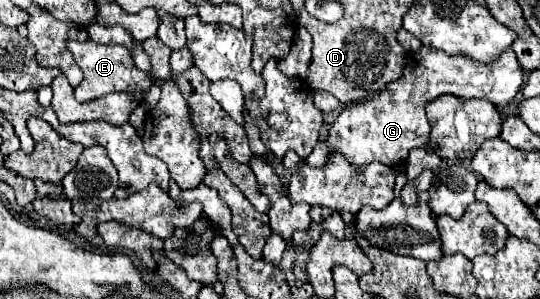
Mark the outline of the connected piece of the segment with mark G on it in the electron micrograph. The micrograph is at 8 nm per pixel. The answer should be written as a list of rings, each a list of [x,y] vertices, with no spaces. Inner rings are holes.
[[[422,46],[416,52],[408,52],[404,74],[398,80],[390,82],[368,102],[348,104],[330,128],[328,138],[316,144],[306,162],[314,168],[324,166],[328,160],[328,148],[334,146],[356,168],[364,168],[374,160],[386,166],[396,166],[408,158],[410,148],[428,142],[431,128],[425,113],[426,102],[432,102],[442,94],[454,94],[462,98],[484,98],[500,108],[514,100],[522,88],[522,78],[524,74],[512,48],[504,50],[494,62],[482,64],[468,56],[450,56],[444,50]]]

